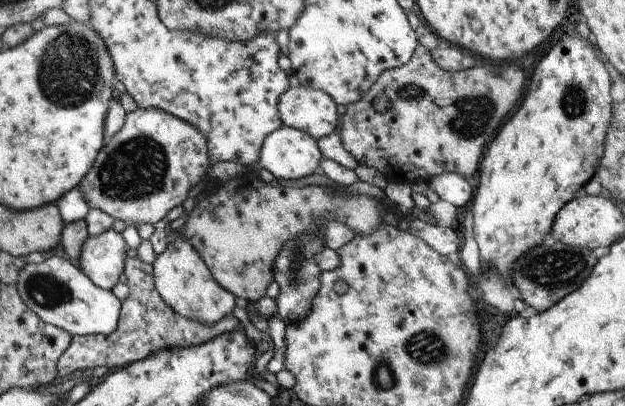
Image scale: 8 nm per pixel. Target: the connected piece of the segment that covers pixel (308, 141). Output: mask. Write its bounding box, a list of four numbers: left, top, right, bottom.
[254,126,321,181]

